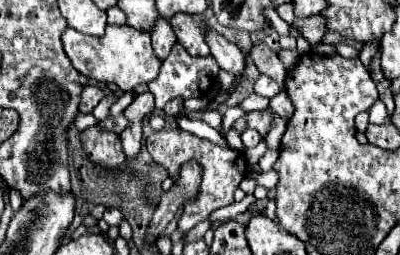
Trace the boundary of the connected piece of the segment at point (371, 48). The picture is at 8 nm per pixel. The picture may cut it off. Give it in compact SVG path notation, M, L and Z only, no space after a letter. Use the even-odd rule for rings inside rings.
M373 39L373 41L369 41L369 43L363 45L363 49L359 53L359 59L365 63L365 67L369 67L369 61L377 53L377 49L379 49L379 41L377 39Z

